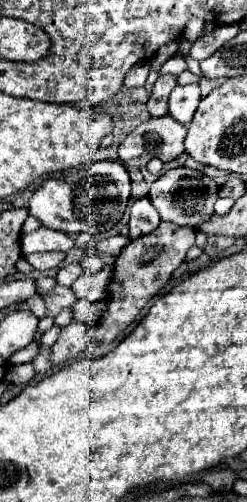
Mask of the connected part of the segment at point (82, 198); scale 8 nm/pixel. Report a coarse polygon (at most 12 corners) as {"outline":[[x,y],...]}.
{"outline":[[122,162],[46,180],[30,214],[50,230],[100,234],[124,214]]}

